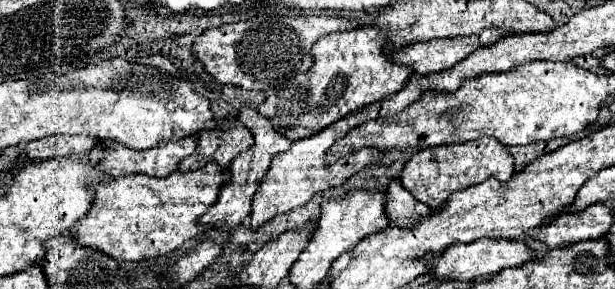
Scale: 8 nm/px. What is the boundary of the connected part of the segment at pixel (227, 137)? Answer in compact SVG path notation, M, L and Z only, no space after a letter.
M238 121L224 123L220 129L204 129L196 139L196 151L178 163L178 171L196 171L210 161L226 169L234 157L250 149L254 143L252 133Z

